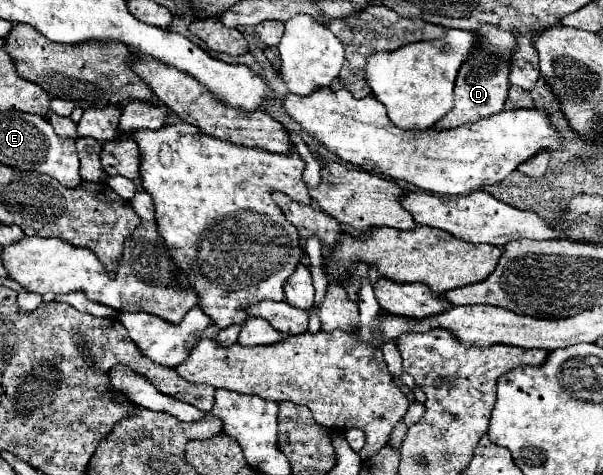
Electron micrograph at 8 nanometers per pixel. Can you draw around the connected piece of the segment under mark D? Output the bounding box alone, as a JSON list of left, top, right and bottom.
[435,23,519,129]

